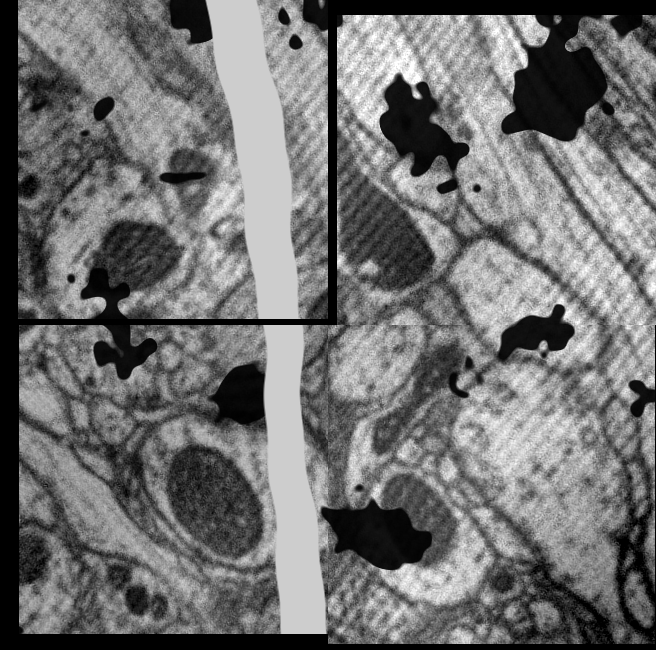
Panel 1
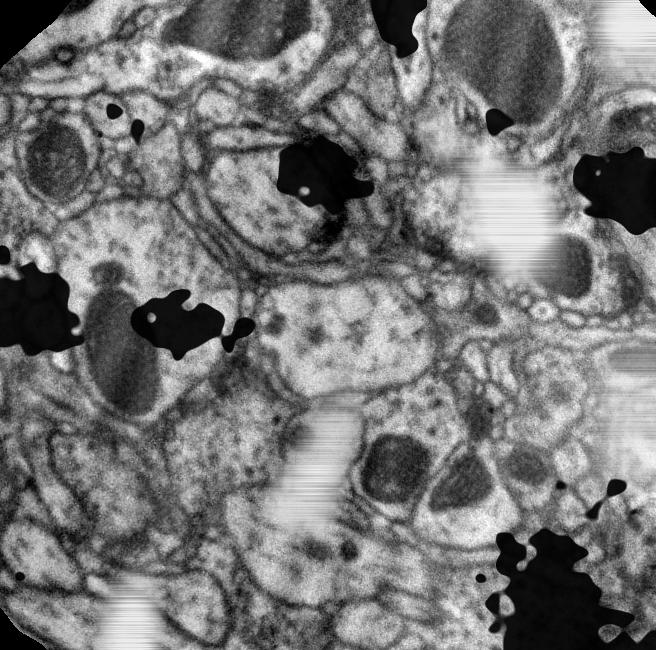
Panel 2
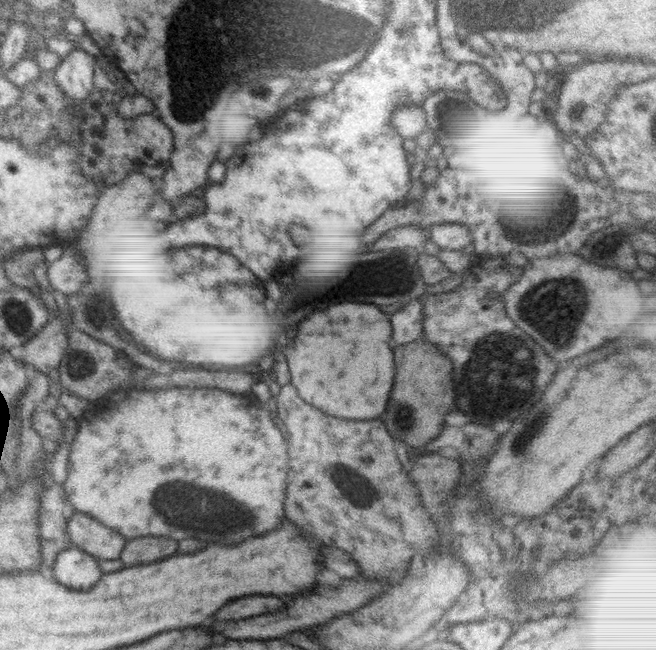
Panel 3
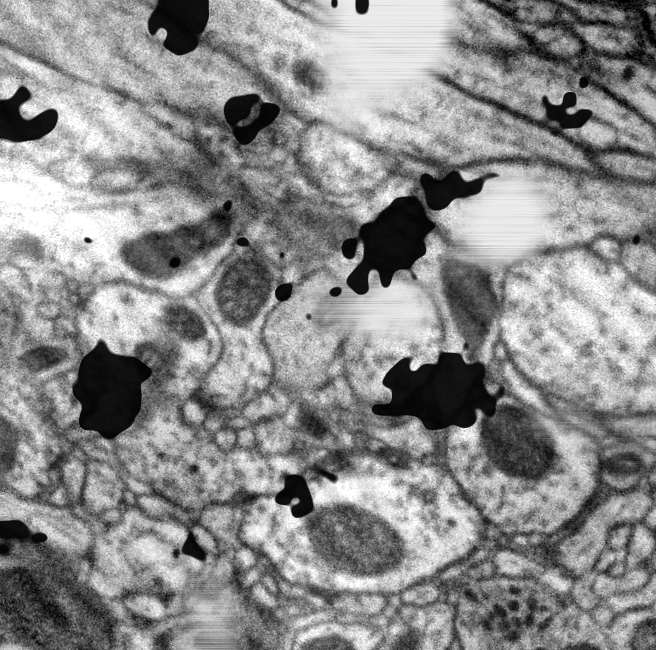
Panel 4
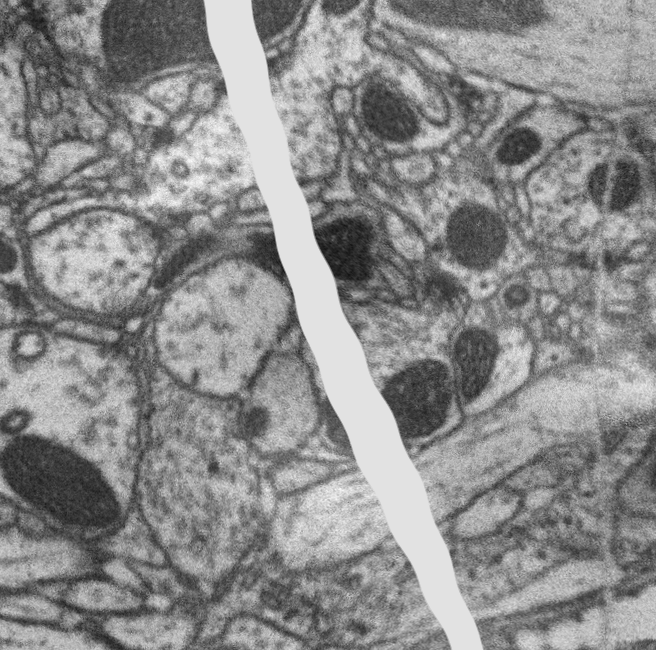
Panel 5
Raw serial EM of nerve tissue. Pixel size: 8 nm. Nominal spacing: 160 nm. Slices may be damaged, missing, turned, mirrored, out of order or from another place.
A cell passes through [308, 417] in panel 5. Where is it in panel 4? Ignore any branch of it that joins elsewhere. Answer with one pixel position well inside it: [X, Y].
[304, 332]

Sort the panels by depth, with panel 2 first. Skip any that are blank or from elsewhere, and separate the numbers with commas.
2, 5, 3, 4, 1

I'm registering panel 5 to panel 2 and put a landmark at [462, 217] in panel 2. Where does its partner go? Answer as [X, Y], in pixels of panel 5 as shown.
[234, 150]

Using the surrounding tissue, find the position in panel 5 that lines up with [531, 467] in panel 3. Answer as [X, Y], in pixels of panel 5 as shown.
[369, 500]

